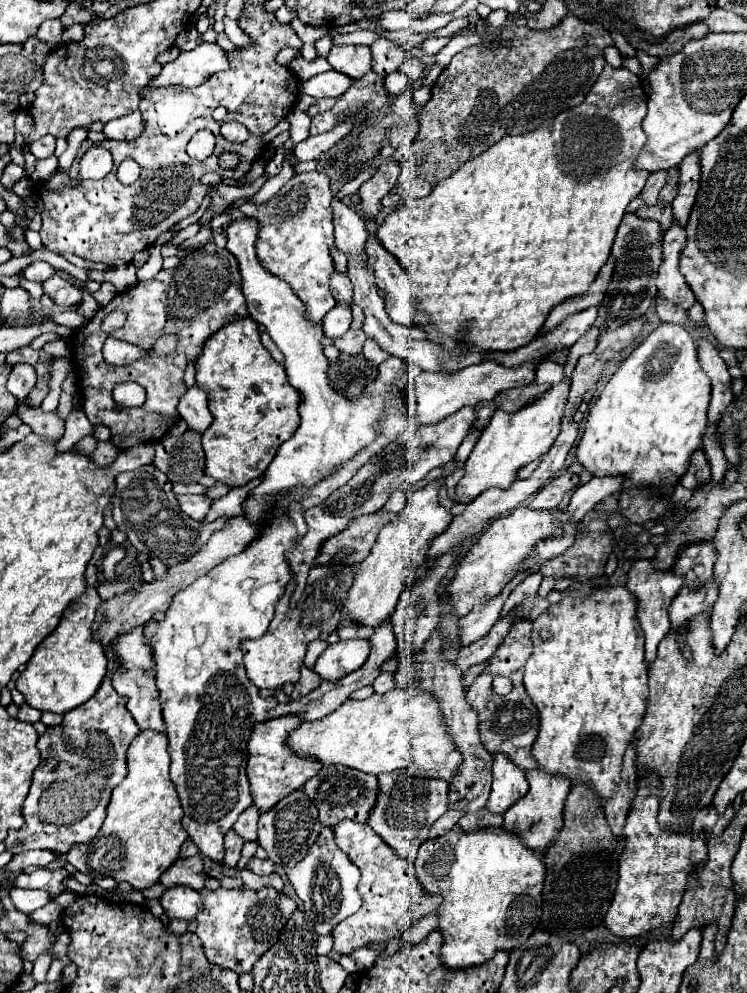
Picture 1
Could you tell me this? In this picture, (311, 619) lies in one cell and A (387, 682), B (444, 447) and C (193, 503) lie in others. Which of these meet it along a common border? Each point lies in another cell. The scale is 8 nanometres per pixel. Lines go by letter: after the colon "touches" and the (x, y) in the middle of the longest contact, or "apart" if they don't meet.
A: apart
B: touches (295, 588)
C: apart

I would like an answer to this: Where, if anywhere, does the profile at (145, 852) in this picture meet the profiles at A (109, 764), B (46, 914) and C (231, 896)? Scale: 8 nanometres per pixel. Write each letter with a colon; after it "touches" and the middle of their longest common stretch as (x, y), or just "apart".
A: touches (110, 798)
B: apart
C: apart

